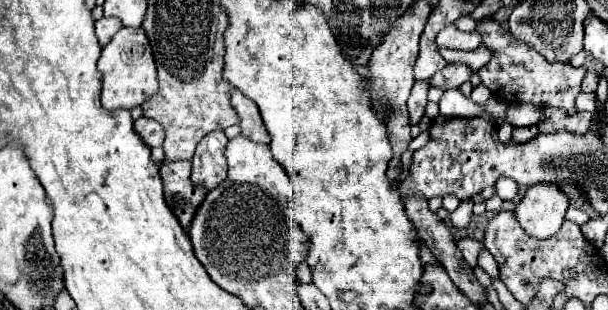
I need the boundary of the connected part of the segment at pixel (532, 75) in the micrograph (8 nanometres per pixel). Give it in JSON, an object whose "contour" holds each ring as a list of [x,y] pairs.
{"contour":[[[481,19],[477,23],[477,31],[481,33],[481,45],[485,45],[493,57],[487,65],[481,67],[479,77],[485,87],[491,91],[505,91],[507,101],[521,103],[537,103],[539,107],[555,107],[563,109],[567,115],[575,115],[575,97],[581,93],[581,81],[585,75],[585,67],[573,67],[569,63],[549,63],[527,43],[517,41],[499,21]]]}

